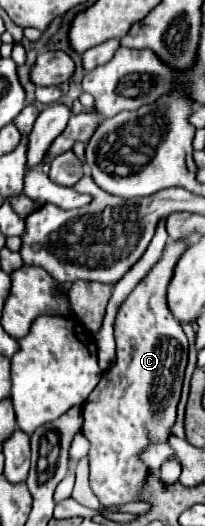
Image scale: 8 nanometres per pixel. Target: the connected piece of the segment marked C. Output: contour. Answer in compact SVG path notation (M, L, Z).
M169 241L157 265L153 265L119 307L115 319L117 361L83 403L83 435L91 443L89 481L93 493L105 507L137 501L149 473L139 461L139 453L149 439L167 441L171 425L175 423L175 409L187 365L187 337L179 321L171 317L171 309L167 309L167 289L175 263L185 249L185 241Z

